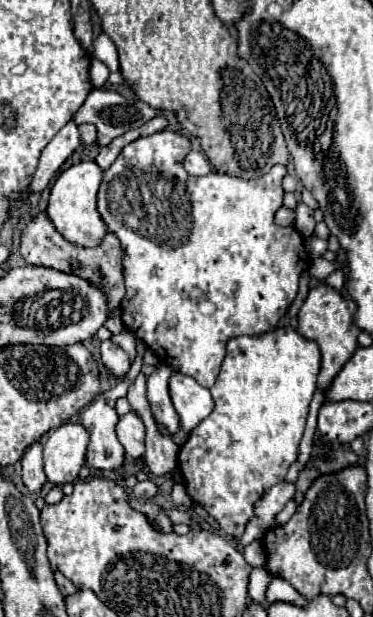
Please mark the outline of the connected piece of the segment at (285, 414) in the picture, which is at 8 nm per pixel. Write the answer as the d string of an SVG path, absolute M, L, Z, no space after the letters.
M276 328L272 332L264 332L260 336L234 336L228 340L226 344L226 358L222 362L222 370L218 374L218 380L216 384L210 388L210 394L214 398L214 414L206 416L186 438L186 442L180 446L180 454L178 454L178 468L184 476L184 482L186 482L186 490L188 494L192 496L192 500L196 504L200 504L210 516L214 516L220 524L220 528L230 534L230 536L236 536L240 538L244 528L246 528L246 522L254 516L254 502L274 484L282 482L284 476L286 476L286 470L292 462L296 462L298 458L298 446L300 446L300 440L302 440L302 434L304 434L304 426L306 426L306 416L308 416L308 406L310 406L310 400L316 392L316 380L318 380L318 372L320 372L320 348L314 340L308 340L304 336L300 336L296 330L292 328Z

